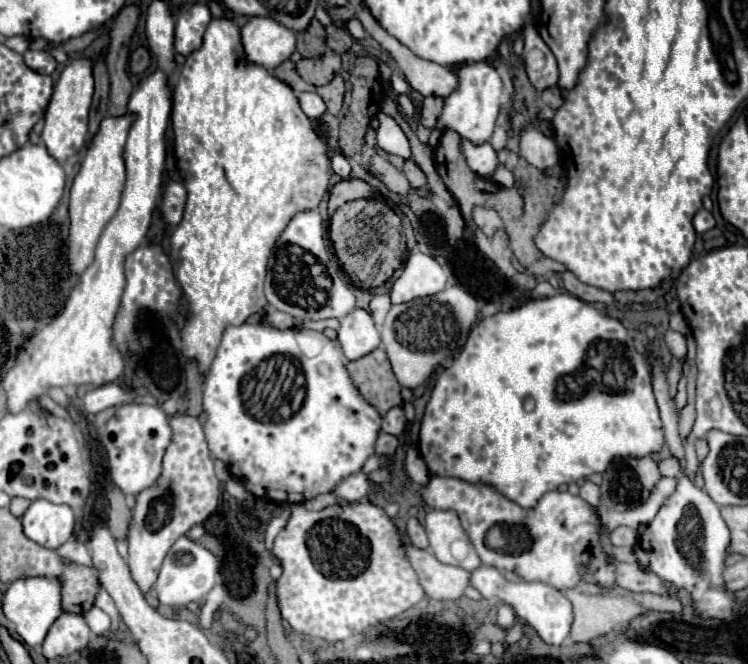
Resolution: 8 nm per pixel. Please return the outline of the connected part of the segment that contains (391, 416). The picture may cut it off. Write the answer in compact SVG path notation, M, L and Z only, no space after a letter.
M393 407L385 417L383 417L383 431L389 435L401 435L405 429L405 413L403 407Z

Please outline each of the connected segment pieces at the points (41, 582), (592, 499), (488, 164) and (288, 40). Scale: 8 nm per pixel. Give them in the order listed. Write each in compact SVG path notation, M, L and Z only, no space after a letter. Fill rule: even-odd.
M25 577L15 579L3 595L3 611L15 623L17 635L27 647L43 643L53 621L63 613L61 609L61 581L57 577Z
M585 481L583 485L581 485L581 493L579 493L589 505L593 505L593 507L599 507L599 503L601 503L601 493L599 493L599 487L595 485L595 483L591 483L591 481Z
M463 141L463 155L465 155L469 167L481 177L493 177L499 167L497 153L489 143L475 147L469 141Z
M251 17L241 29L241 37L247 61L263 65L267 71L289 59L297 47L297 33L269 17Z

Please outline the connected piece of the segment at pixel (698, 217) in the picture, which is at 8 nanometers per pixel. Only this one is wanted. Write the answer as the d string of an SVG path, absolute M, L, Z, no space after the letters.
M699 209L695 213L695 217L693 217L693 227L695 227L697 233L704 233L714 228L715 225L716 221L713 219L713 215L709 211L705 211L705 209Z

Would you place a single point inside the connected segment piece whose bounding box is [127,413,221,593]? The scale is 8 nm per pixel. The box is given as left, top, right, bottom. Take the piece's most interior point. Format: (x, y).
(187, 492)

